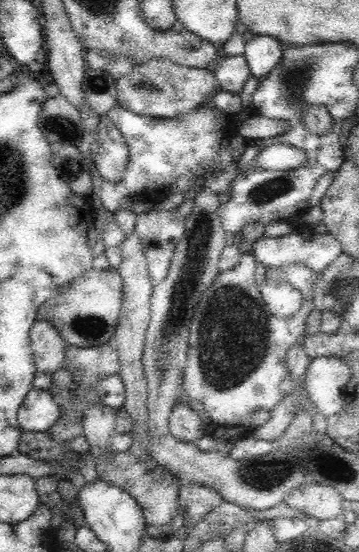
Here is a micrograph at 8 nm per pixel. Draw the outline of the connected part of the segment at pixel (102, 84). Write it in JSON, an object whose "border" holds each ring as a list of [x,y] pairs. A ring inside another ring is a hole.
{"border":[[[86,67],[82,80],[83,96],[90,109],[98,115],[106,115],[117,106],[116,78],[103,68]]]}

